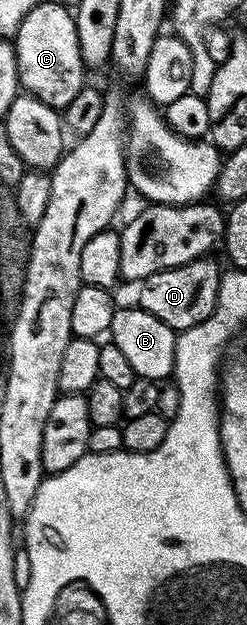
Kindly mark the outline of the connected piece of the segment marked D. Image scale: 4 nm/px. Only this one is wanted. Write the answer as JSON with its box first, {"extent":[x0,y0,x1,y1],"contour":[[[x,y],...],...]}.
{"extent":[136,257,222,333],"contour":[[[206,257],[191,261],[187,265],[151,273],[151,277],[140,280],[141,292],[138,293],[136,302],[144,311],[151,313],[151,317],[159,317],[159,321],[163,321],[163,325],[170,327],[174,333],[186,331],[191,329],[191,325],[199,325],[199,321],[207,321],[207,317],[211,317],[211,313],[215,309],[215,301],[219,297],[219,281],[222,270],[222,264],[217,264],[213,257]]]}

